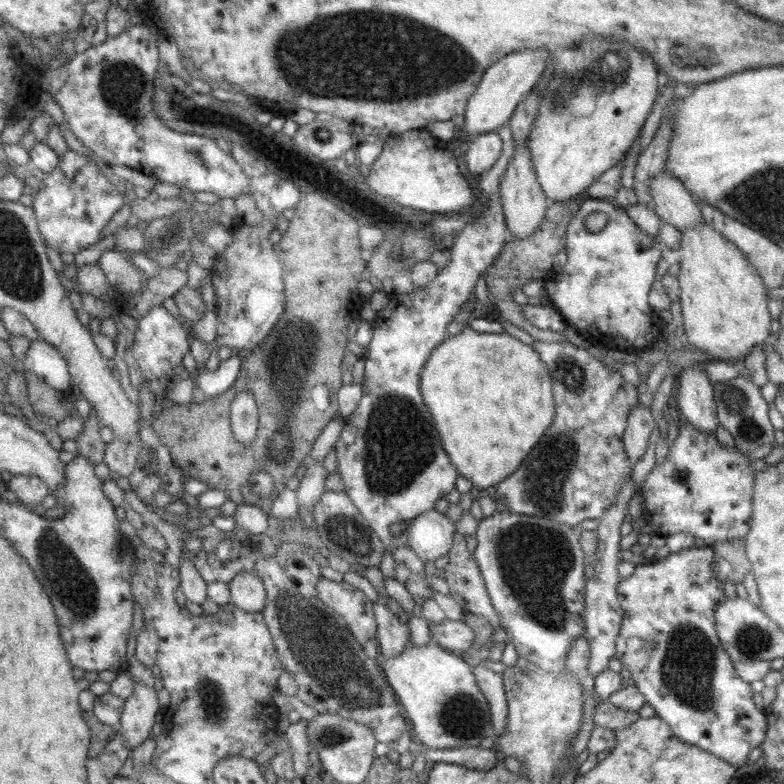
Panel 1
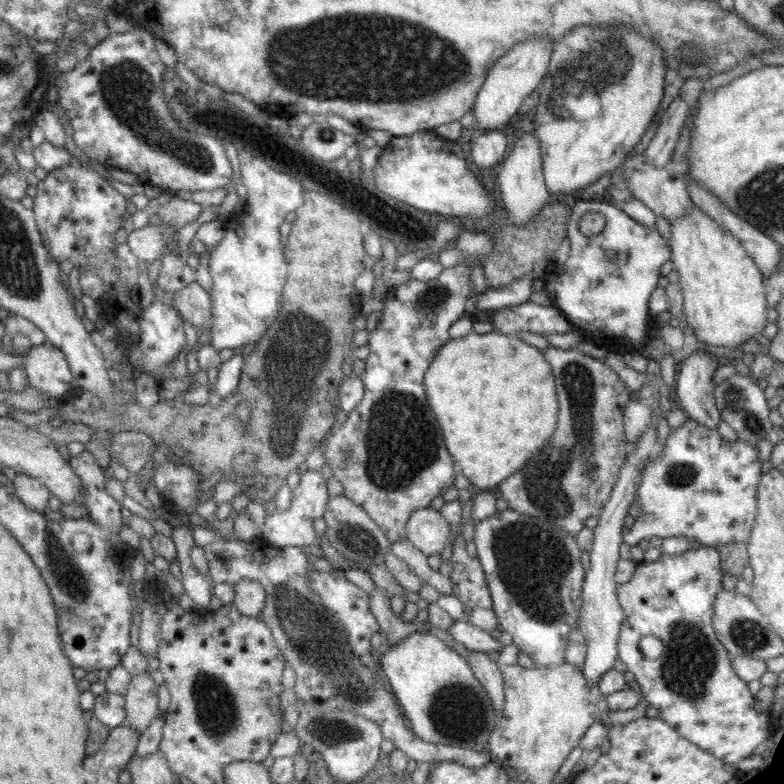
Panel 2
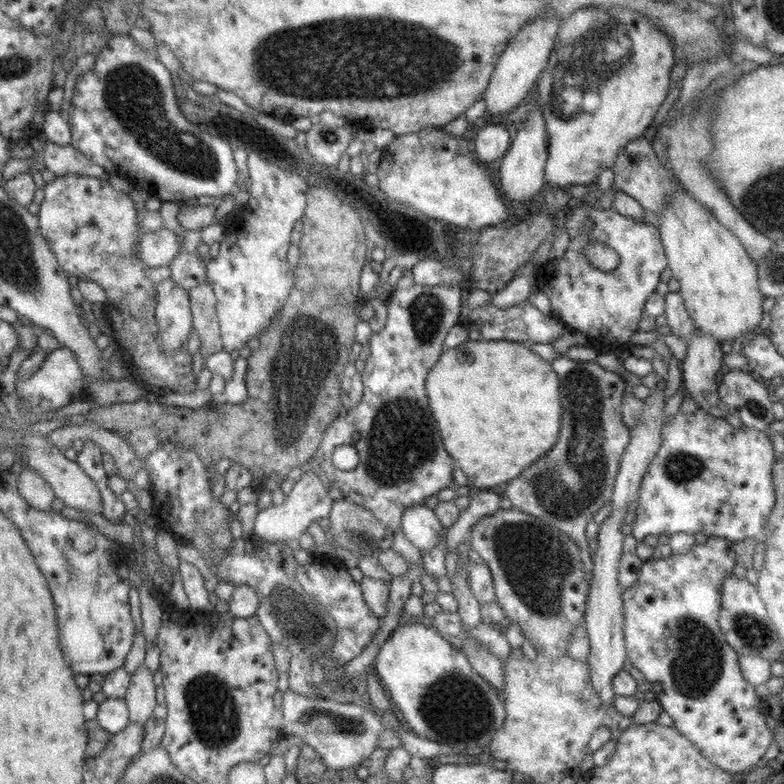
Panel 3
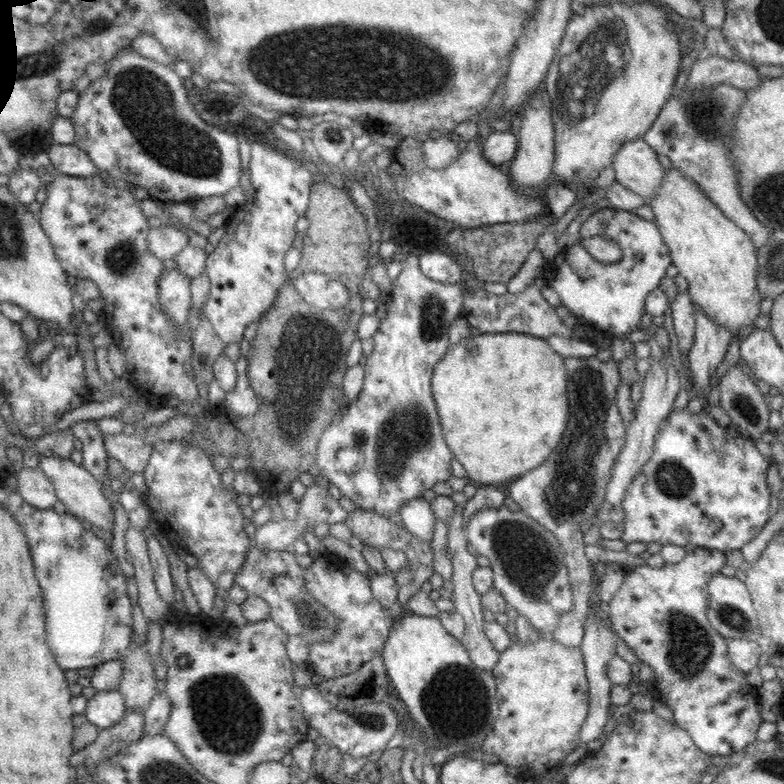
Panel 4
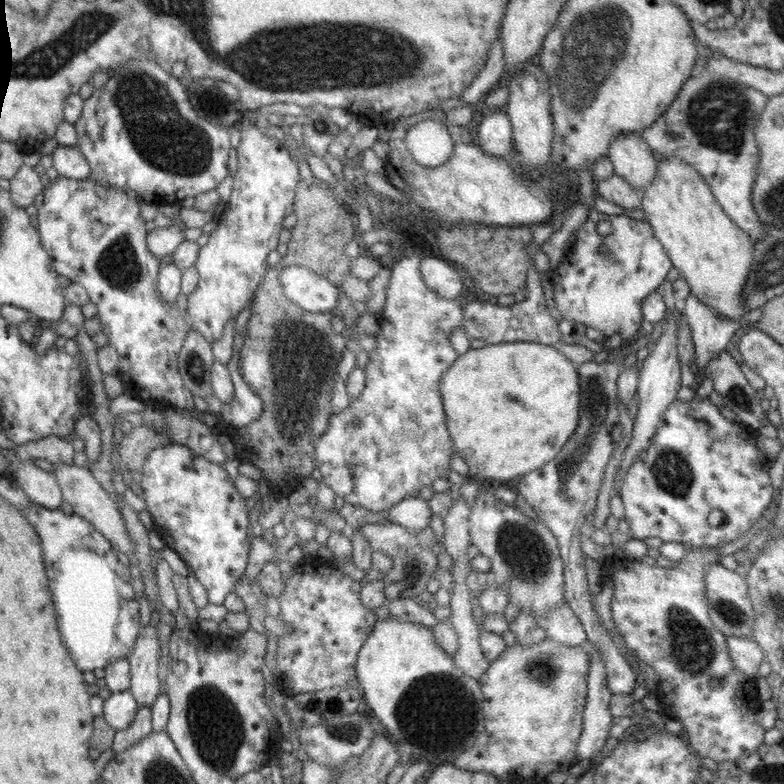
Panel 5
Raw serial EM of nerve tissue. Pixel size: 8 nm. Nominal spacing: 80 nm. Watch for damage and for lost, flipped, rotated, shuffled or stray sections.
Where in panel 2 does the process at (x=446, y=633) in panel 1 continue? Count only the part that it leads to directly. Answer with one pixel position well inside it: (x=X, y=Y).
(x=463, y=633)

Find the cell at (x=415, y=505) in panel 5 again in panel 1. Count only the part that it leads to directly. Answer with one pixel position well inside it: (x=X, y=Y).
(x=430, y=535)

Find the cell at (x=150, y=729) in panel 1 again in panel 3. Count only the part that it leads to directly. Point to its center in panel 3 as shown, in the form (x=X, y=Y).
(x=139, y=695)

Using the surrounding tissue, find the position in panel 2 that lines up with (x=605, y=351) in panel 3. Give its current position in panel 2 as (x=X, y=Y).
(x=607, y=349)

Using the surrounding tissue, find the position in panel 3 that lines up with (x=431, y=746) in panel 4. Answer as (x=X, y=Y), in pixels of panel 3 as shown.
(x=426, y=749)

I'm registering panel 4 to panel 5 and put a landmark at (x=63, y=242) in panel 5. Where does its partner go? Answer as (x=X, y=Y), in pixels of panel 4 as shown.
(x=69, y=239)

